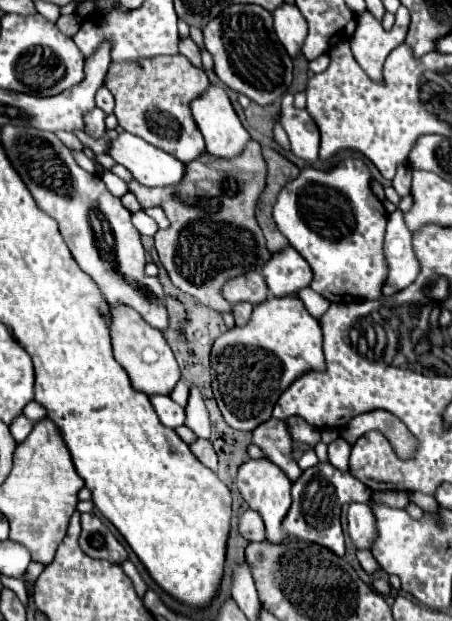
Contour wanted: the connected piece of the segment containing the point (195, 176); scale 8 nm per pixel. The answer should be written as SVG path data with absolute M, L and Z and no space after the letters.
M252 140L244 150L244 154L234 160L218 160L208 152L202 154L198 160L186 164L186 176L178 186L146 188L136 180L128 184L128 188L136 194L143 209L160 206L170 220L170 228L158 230L154 240L156 240L156 252L160 256L160 262L168 270L174 286L198 298L204 306L218 310L220 314L232 312L232 304L226 302L226 298L222 298L222 286L230 278L248 272L262 272L262 266L272 258L272 254L266 248L264 234L256 220L256 204L262 190L266 188L266 174L268 170L266 170L266 160L262 158L262 148L258 142Z

